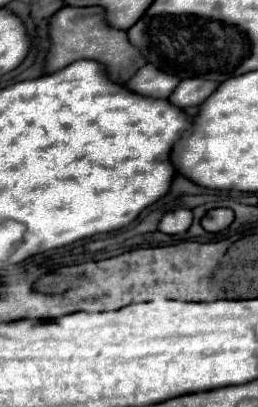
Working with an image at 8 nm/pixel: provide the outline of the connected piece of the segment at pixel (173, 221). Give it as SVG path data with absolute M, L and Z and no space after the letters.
M177 208L161 218L159 230L165 234L185 234L191 228L191 222L193 222L193 212L189 208Z

